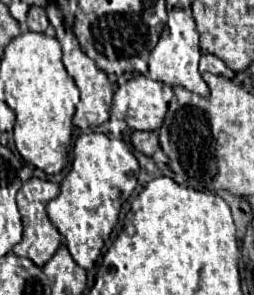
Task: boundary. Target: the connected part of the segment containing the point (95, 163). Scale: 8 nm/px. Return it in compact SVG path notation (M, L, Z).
M83 133L73 145L71 171L61 181L61 191L47 203L47 215L67 239L71 257L83 269L93 269L105 241L109 239L121 205L137 185L139 163L129 145L105 133Z

